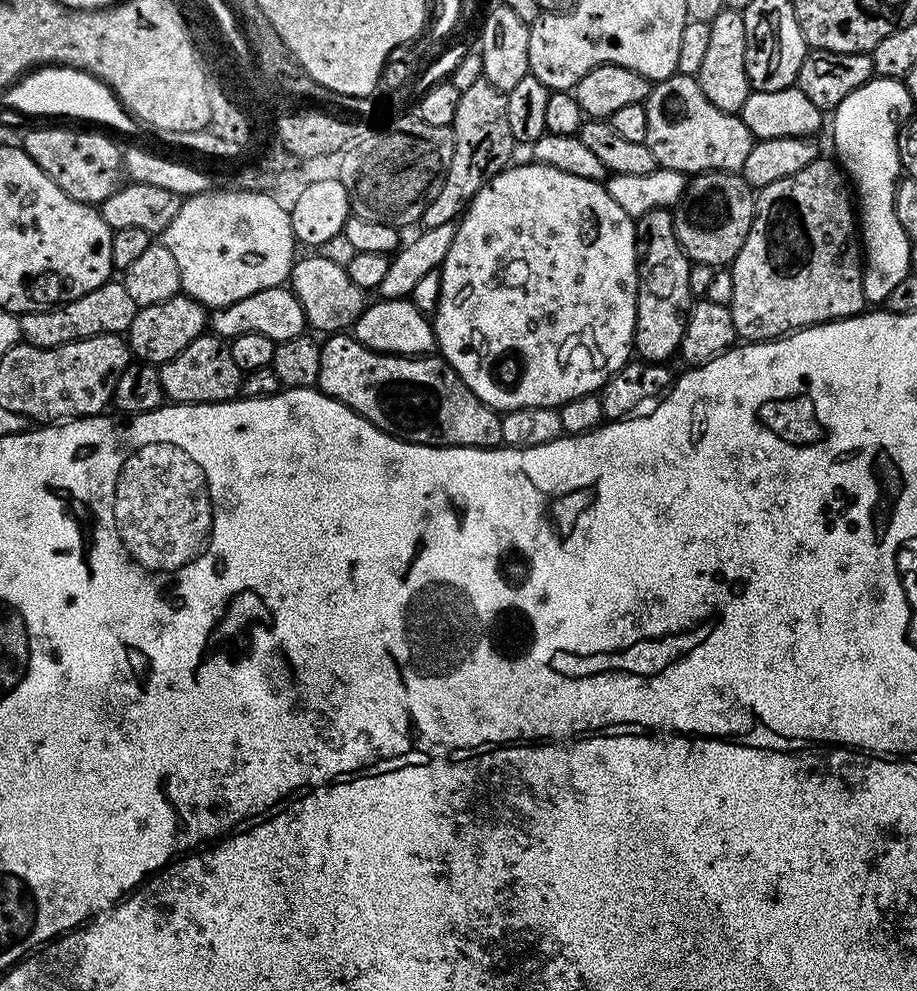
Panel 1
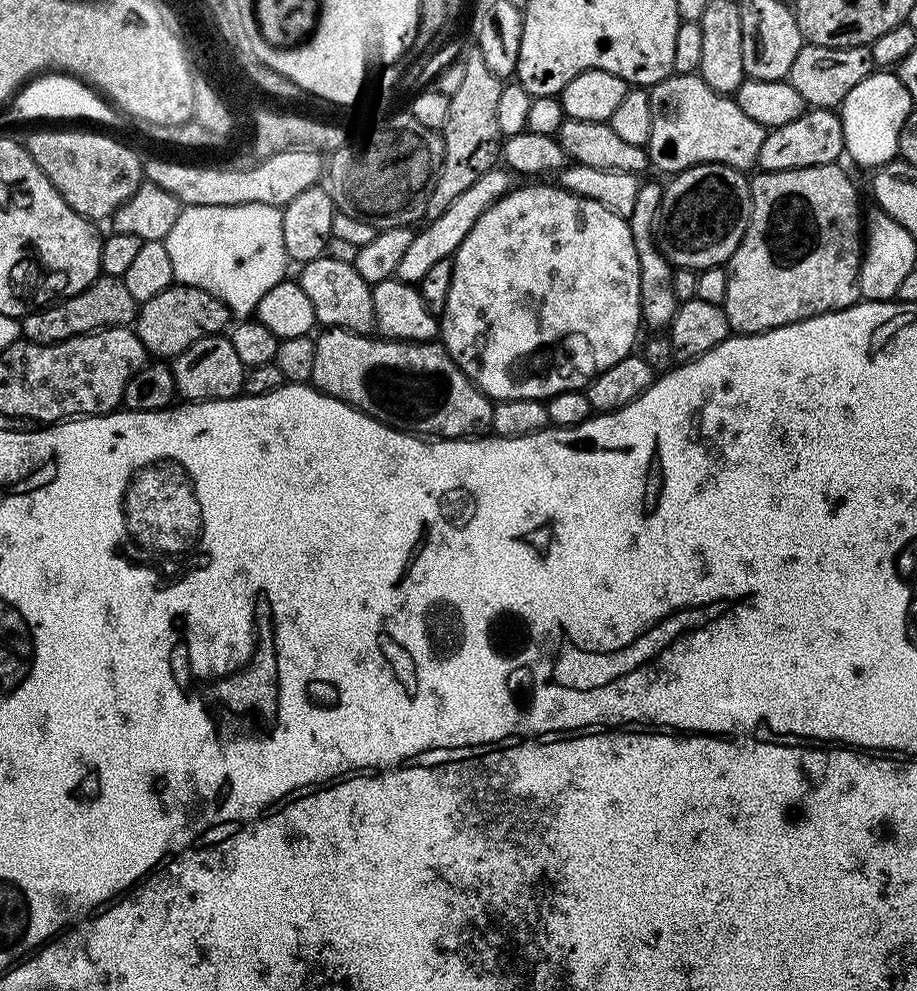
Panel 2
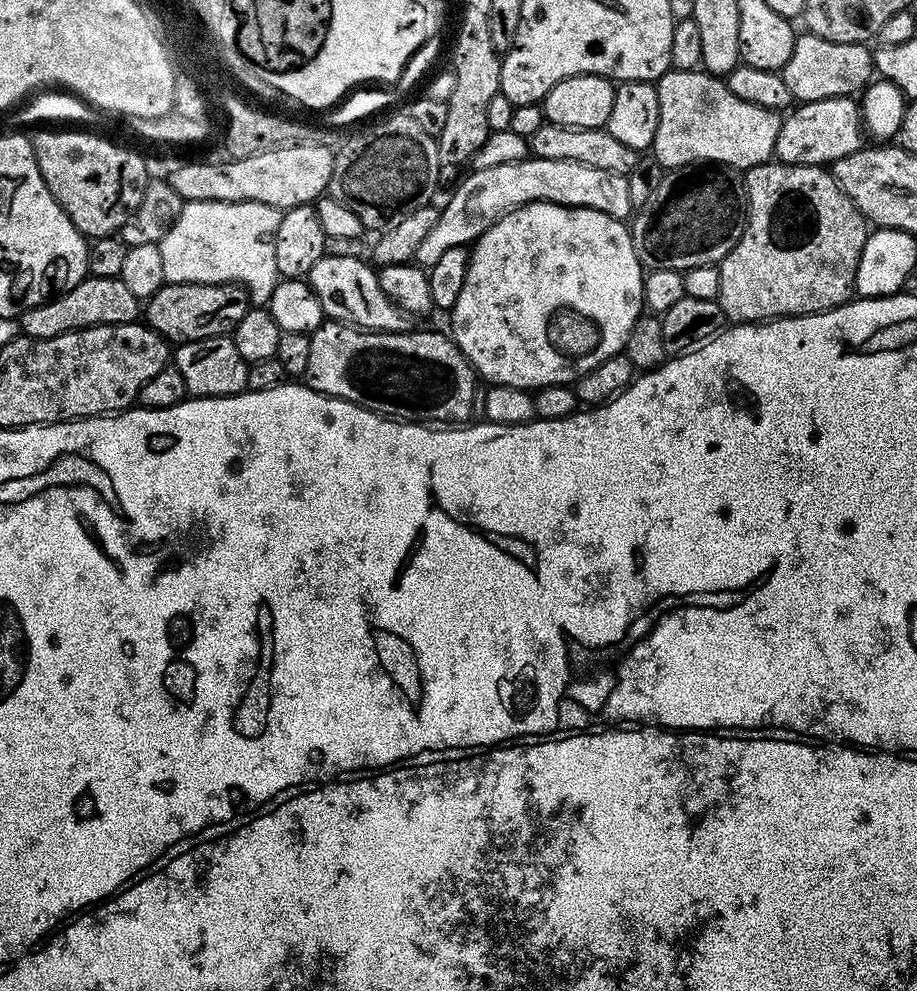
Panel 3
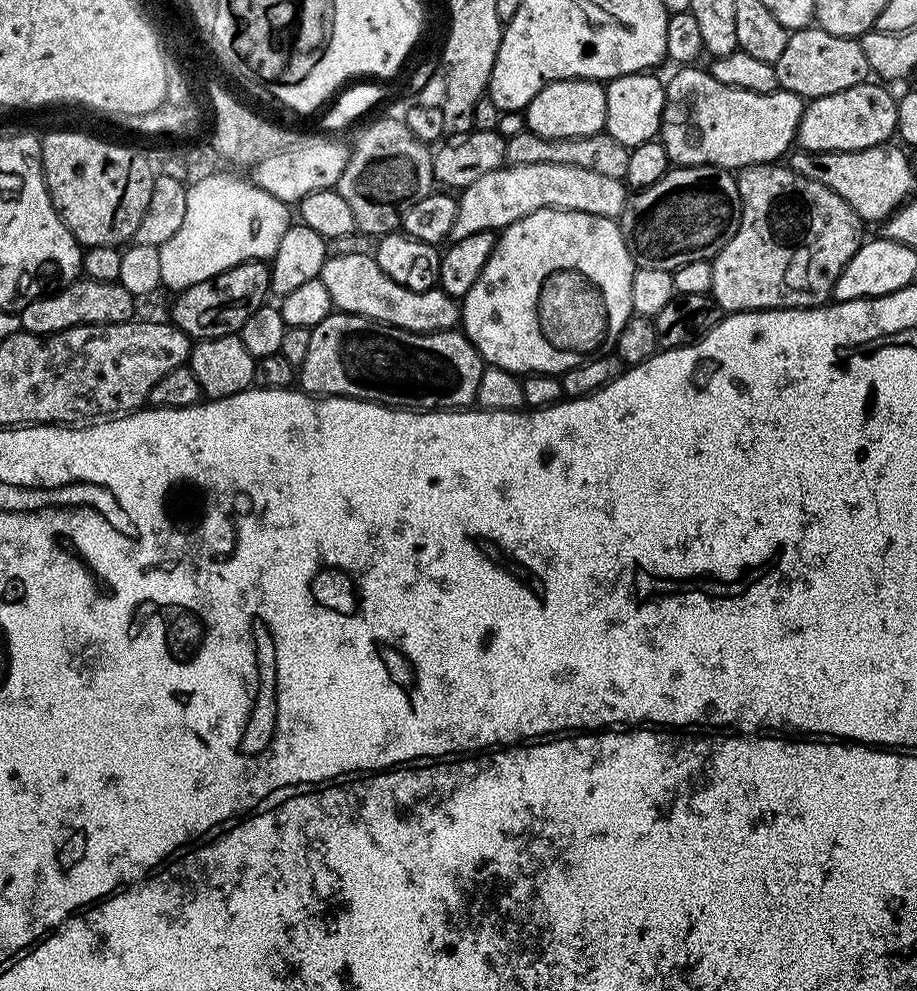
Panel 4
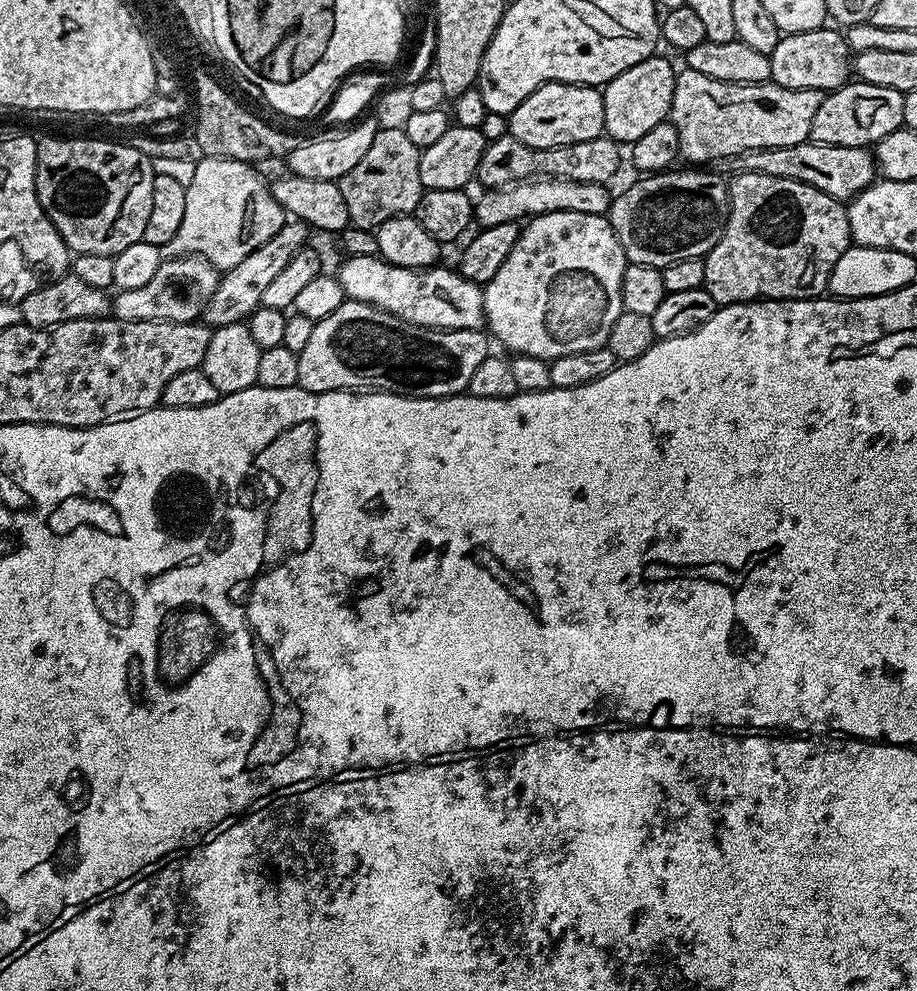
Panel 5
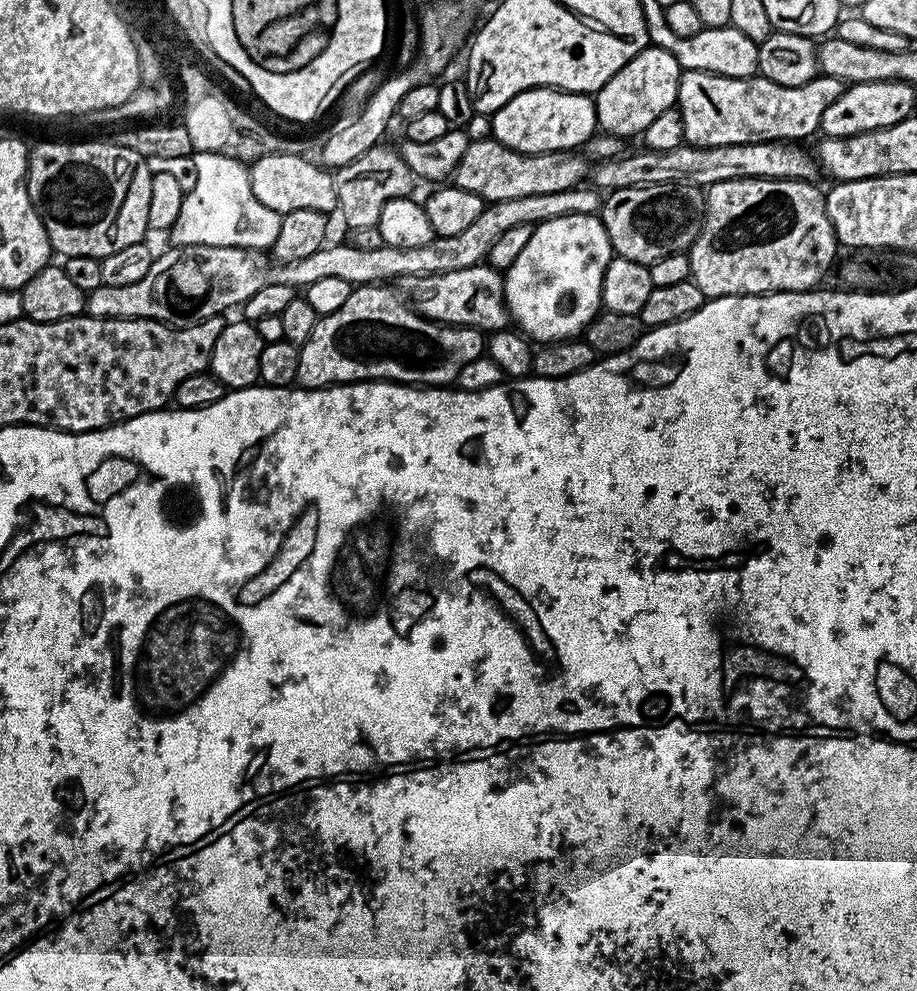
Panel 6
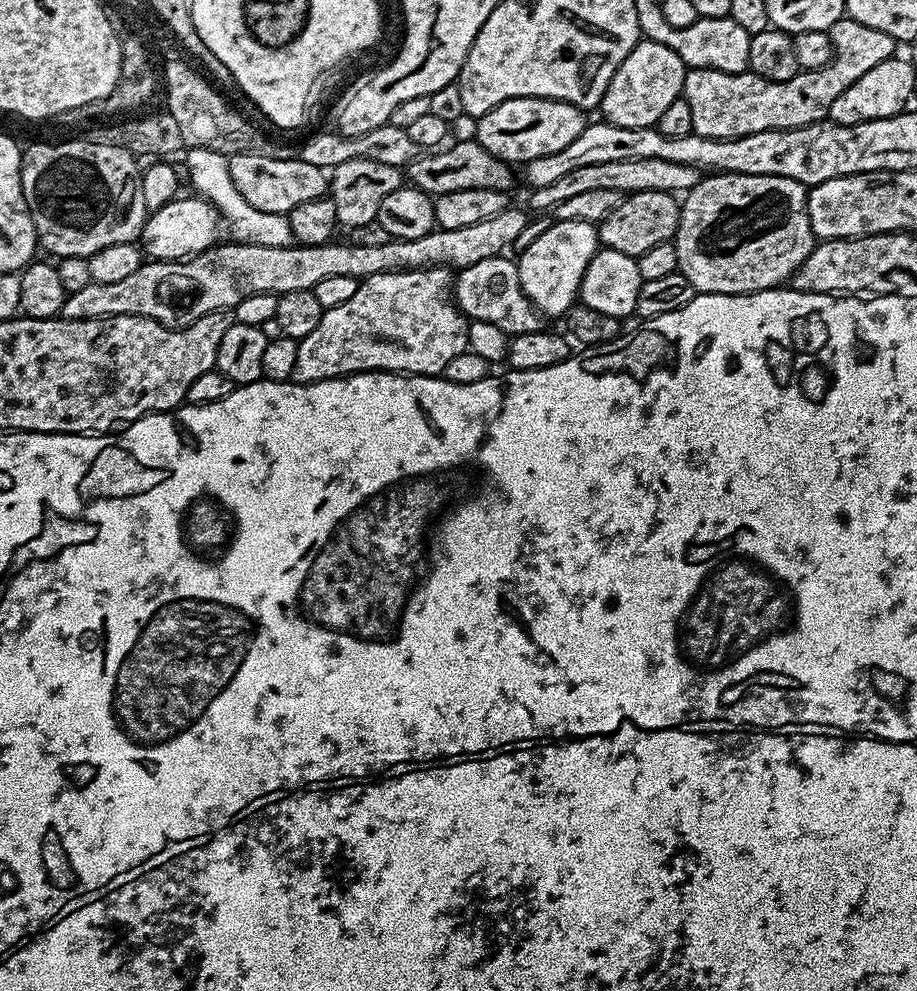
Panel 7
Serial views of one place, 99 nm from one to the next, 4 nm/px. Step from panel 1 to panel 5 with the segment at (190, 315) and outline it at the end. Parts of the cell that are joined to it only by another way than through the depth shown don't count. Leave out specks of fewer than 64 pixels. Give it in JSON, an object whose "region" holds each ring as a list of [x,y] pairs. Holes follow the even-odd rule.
{"region":[[[297,220],[285,221],[272,238],[250,254],[246,254],[242,262],[238,262],[221,275],[220,284],[214,290],[214,294],[210,294],[210,298],[204,303],[203,323],[214,329],[247,321],[255,308],[261,307],[262,294],[270,286],[272,279],[286,268],[294,254],[303,251],[311,234],[307,224]]]}

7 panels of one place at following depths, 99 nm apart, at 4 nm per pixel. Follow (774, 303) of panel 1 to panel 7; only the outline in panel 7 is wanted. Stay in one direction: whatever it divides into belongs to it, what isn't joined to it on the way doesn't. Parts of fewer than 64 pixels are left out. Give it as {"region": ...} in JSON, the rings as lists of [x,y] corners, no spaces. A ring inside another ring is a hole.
{"region":[[[741,172],[705,175],[683,197],[674,243],[678,254],[678,271],[686,278],[690,278],[690,286],[694,286],[697,293],[709,292],[723,296],[747,296],[749,292],[764,292],[768,288],[779,288],[787,285],[818,243],[815,234],[812,233],[810,218],[808,217],[808,188],[799,184],[794,178],[782,178],[781,176],[751,176]]]}

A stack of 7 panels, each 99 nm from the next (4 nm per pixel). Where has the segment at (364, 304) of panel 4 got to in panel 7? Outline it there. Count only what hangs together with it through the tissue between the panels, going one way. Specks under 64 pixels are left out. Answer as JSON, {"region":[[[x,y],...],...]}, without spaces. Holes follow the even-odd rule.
{"region":[[[501,254],[494,258],[486,258],[486,262],[474,262],[474,266],[459,269],[454,276],[454,303],[469,321],[491,322],[498,326],[509,338],[518,334],[530,334],[541,331],[542,314],[532,305],[532,299],[522,290],[522,282],[518,278],[515,259],[507,260],[507,255]]]}

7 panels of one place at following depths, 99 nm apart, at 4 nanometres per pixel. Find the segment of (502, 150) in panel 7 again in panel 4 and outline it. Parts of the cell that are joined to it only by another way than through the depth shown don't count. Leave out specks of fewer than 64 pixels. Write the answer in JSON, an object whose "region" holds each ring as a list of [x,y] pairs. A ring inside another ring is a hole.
{"region":[[[556,80],[548,84],[523,111],[527,131],[551,140],[571,136],[593,136],[603,132],[606,122],[604,90],[605,85],[595,80]]]}

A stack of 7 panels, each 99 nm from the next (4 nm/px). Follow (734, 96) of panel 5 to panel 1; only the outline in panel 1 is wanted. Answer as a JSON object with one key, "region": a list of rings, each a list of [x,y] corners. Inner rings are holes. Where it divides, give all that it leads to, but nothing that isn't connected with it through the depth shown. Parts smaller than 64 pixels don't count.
{"region":[[[679,74],[657,80],[648,89],[648,99],[643,103],[646,110],[646,138],[650,154],[654,154],[657,165],[670,170],[678,170],[685,174],[699,174],[701,172],[740,172],[746,157],[754,143],[752,131],[740,121],[735,112],[718,110],[714,102],[702,94],[702,86],[696,76],[681,76]]]}

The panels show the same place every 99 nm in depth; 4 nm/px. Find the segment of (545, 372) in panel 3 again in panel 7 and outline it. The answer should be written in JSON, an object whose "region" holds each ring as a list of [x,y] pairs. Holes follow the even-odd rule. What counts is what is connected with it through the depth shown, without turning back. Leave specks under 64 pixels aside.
{"region":[[[556,220],[536,241],[530,242],[524,252],[519,253],[516,269],[518,278],[522,282],[522,290],[532,299],[532,305],[545,317],[563,316],[570,311],[572,305],[577,303],[580,295],[580,283],[586,274],[586,266],[594,258],[594,254],[601,247],[600,234],[596,224],[585,220]]]}

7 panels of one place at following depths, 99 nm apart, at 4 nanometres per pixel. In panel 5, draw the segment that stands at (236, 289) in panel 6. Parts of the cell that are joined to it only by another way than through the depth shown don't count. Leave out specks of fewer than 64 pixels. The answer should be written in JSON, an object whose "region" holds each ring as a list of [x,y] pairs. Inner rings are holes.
{"region":[[[185,254],[161,259],[158,271],[146,286],[138,286],[138,290],[117,291],[116,296],[111,297],[111,315],[126,322],[157,320],[190,324],[199,321],[204,315],[204,303],[210,294],[214,294],[221,275],[221,269],[215,268],[205,256]]]}

